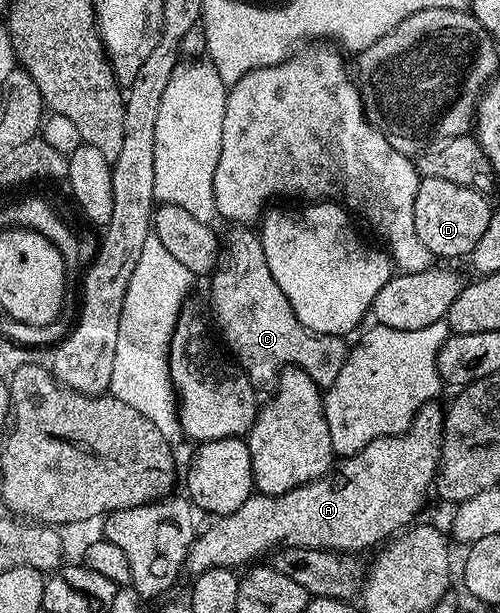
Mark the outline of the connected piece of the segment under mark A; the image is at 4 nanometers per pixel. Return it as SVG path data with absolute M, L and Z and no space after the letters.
M434 402L423 404L410 423L410 429L398 436L381 436L368 442L368 446L361 448L356 455L345 457L341 461L342 465L339 463L325 478L313 480L279 496L252 494L244 506L240 506L240 510L232 510L232 514L217 517L210 522L214 524L195 535L190 552L186 555L185 571L195 577L213 568L238 570L241 564L253 565L257 561L254 559L265 552L270 554L283 548L324 548L331 552L358 554L361 548L373 549L389 541L415 519L413 516L421 510L426 500L426 491L429 488L431 491L440 471L444 412L436 405Z

